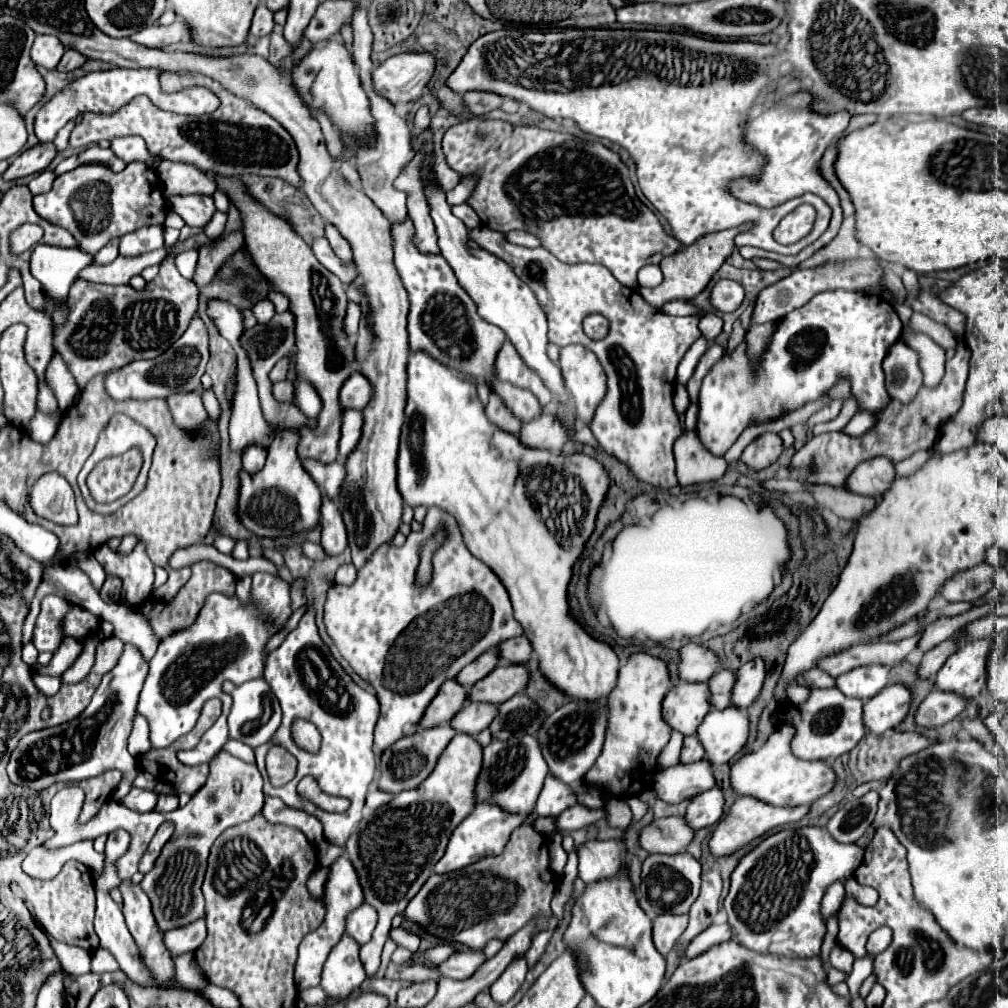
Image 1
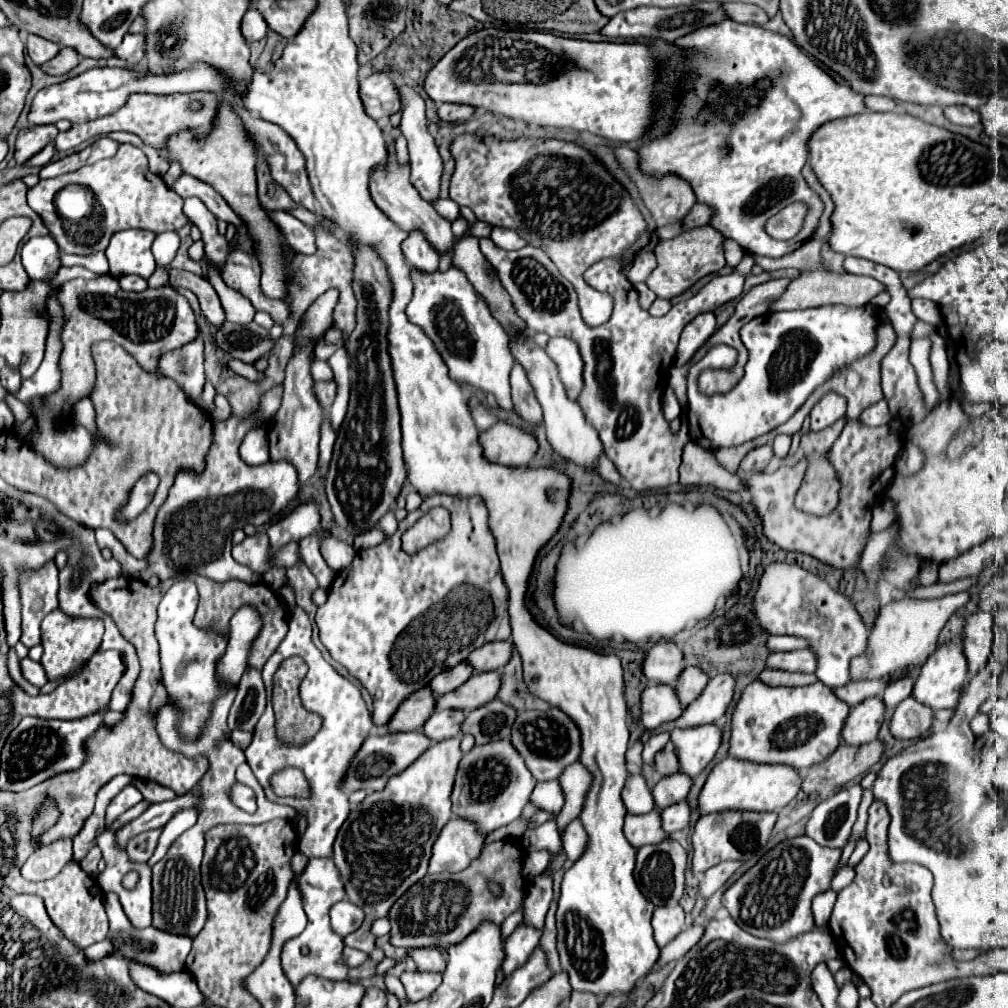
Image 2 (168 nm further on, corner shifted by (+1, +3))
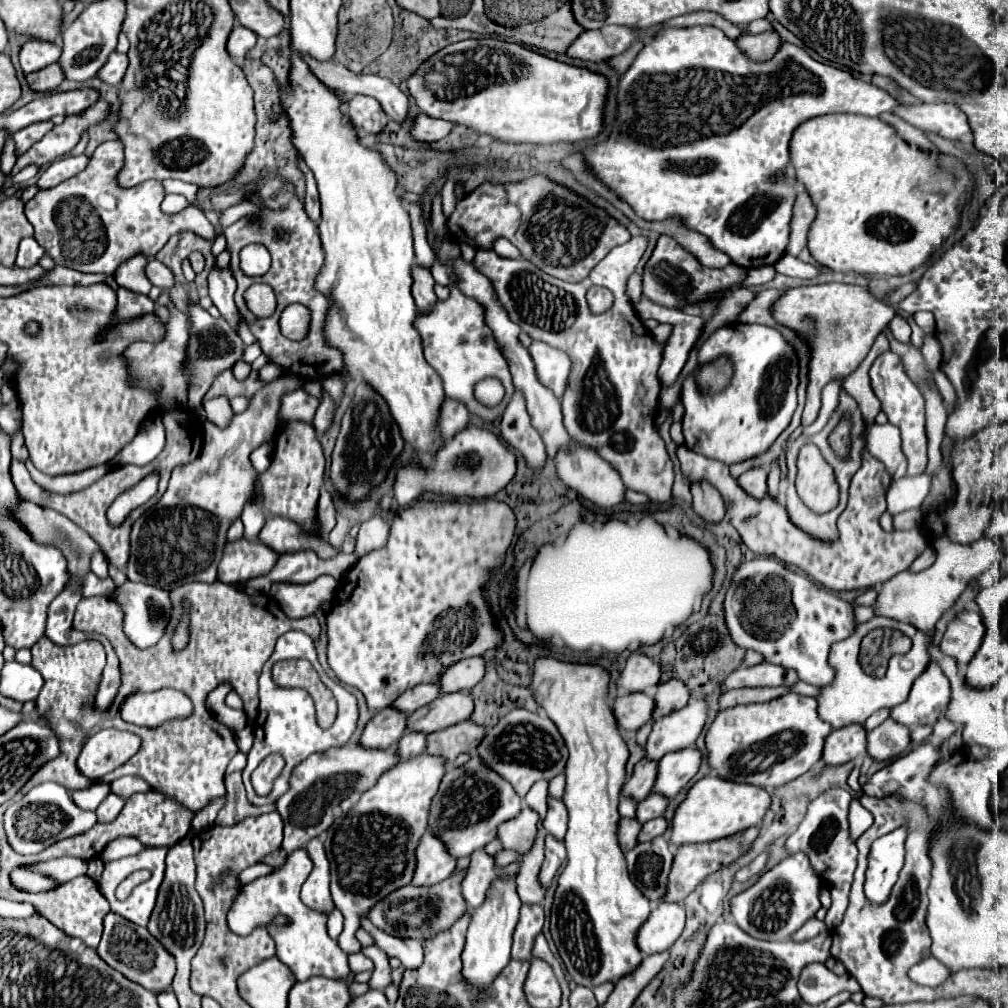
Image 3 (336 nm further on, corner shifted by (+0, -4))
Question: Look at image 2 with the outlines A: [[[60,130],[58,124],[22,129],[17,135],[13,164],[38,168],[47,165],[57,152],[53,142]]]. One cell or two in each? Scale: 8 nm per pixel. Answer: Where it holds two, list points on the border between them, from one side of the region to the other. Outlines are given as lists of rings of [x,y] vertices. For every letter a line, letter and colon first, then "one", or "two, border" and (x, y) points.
A: two, border (52, 142), (37, 152), (27, 163)

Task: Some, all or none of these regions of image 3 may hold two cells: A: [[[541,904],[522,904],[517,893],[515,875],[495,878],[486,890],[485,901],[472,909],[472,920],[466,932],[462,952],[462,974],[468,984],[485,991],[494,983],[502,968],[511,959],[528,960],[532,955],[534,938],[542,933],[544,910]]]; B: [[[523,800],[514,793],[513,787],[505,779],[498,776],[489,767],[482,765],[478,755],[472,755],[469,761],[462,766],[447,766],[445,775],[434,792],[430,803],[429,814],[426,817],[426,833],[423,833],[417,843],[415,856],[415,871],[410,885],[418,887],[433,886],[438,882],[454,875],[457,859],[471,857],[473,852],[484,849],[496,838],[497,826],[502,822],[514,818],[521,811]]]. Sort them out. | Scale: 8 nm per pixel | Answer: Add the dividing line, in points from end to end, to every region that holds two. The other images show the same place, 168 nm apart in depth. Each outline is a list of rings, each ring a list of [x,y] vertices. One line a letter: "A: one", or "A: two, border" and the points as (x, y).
A: two, border (522, 904), (519, 908), (518, 919), (512, 933), (510, 949), (512, 958)
B: two, border (426, 833), (431, 833), (441, 843), (445, 851), (456, 859)

